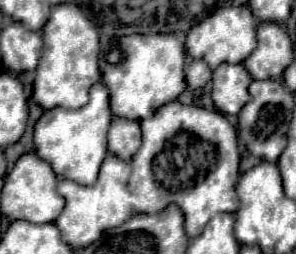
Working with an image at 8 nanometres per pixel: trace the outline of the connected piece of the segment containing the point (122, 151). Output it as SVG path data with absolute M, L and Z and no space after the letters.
M113 118L111 128L109 128L109 152L129 162L135 156L139 146L141 146L139 122L125 120L125 118Z

